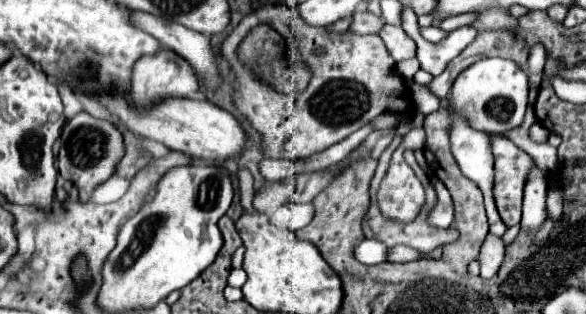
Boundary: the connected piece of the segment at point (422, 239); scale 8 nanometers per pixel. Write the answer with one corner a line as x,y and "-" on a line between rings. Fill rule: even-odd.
374,174
372,186
370,186
372,204
370,204
370,210
364,218
364,228
370,226
374,238
384,242
388,248
404,244
404,246
416,248
424,254
430,254
434,248
448,244
448,242
454,242
458,238
458,230
430,230
430,226
426,226
424,208
420,210
416,220
412,220
408,224
386,218
378,208
378,200
374,198
376,192
378,192
378,186
376,186
376,174

